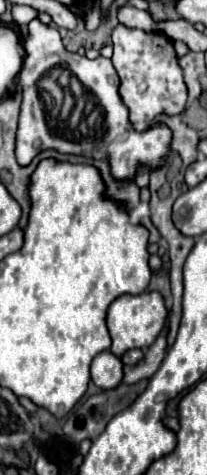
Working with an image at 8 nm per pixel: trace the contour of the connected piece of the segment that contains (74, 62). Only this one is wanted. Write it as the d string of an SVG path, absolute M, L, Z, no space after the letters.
M38 19L30 21L28 27L30 27L30 37L24 41L26 57L18 73L18 81L22 85L22 105L20 105L20 119L18 119L18 133L16 133L18 165L28 167L32 159L44 149L56 149L58 153L76 153L76 155L80 155L82 149L98 149L92 151L88 157L108 159L110 175L116 181L134 181L138 167L146 167L148 171L164 167L170 141L172 141L172 131L164 123L150 125L144 131L134 129L134 125L128 121L128 107L120 101L120 93L118 93L120 77L112 61L104 57L88 59L88 57L80 57L78 53L66 51L58 31L40 23Z

